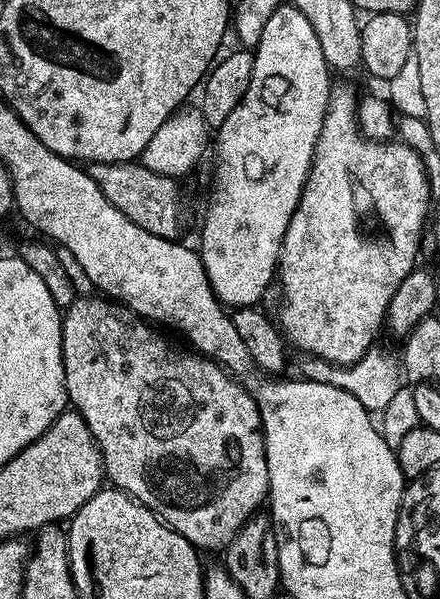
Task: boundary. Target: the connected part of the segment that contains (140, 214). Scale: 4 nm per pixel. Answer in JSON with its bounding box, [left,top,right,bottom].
[88,161,186,239]

